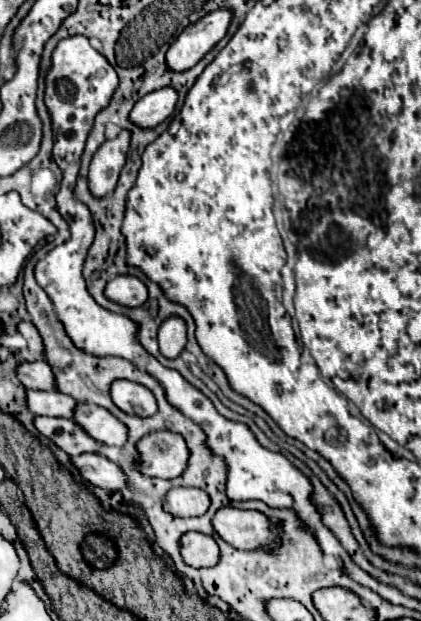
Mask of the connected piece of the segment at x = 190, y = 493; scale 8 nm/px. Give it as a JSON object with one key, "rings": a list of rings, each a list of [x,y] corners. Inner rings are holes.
{"rings":[[[172,488],[164,508],[174,516],[202,516],[210,508],[210,496],[200,488]]]}

